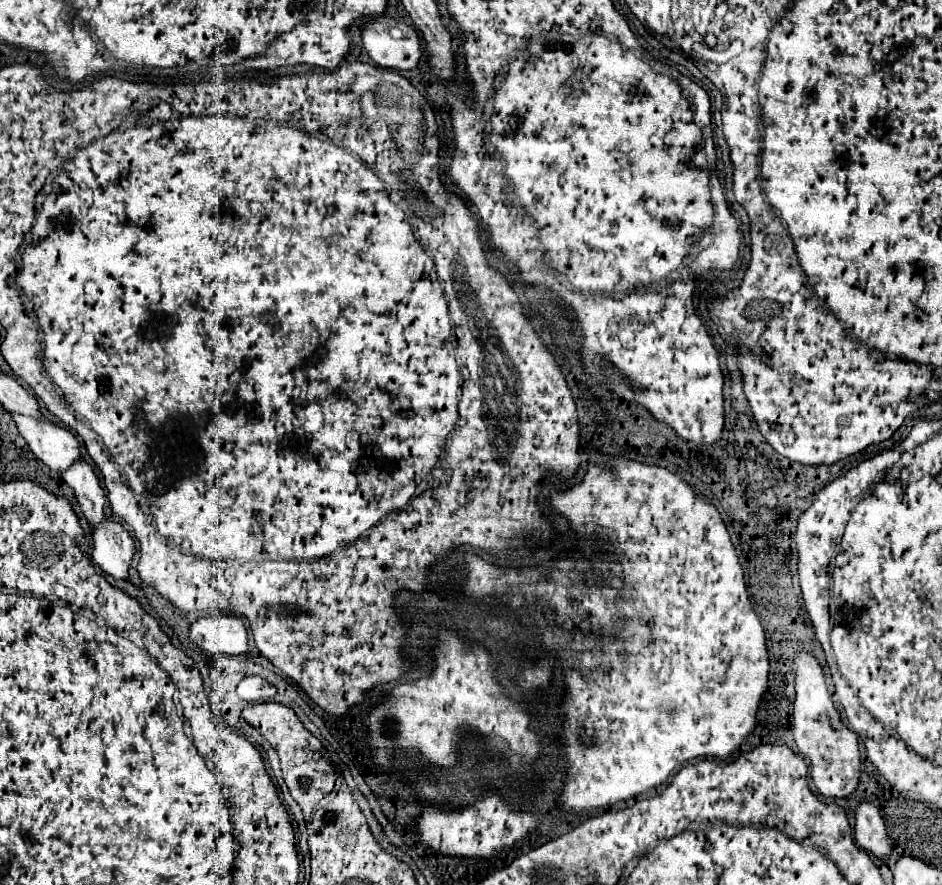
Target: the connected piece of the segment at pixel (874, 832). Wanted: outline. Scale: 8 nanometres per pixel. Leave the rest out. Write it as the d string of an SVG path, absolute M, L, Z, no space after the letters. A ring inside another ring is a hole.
M862 802L856 808L856 842L860 848L864 848L868 854L880 858L882 862L888 862L892 854L892 844L886 834L884 820L880 816L880 810L868 802Z

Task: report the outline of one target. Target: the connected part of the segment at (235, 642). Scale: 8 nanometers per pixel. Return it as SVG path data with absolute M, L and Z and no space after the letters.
M206 616L190 626L190 640L210 652L238 656L248 648L246 626L240 616Z

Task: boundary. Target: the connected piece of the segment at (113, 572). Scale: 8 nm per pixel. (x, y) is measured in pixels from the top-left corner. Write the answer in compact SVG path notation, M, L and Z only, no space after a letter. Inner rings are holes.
M114 520L102 522L102 526L92 530L94 540L94 562L102 572L116 580L128 580L128 570L134 558L134 540L130 534Z

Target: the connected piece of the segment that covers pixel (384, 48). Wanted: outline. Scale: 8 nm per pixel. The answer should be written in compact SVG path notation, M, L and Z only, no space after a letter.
M378 16L366 24L362 42L370 58L388 70L412 70L422 56L418 32L390 16Z

